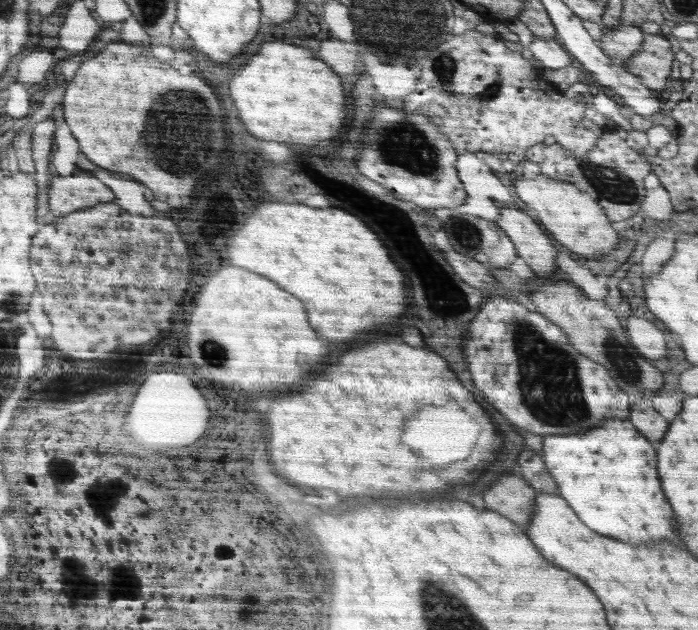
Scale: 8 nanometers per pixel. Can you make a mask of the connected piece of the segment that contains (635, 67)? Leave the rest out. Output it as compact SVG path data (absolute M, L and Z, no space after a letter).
M648 34L641 49L632 55L628 63L624 63L624 68L628 73L639 76L648 90L660 94L666 86L672 64L674 56L667 36Z

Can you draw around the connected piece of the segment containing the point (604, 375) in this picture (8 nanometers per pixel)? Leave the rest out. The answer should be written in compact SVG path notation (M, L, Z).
M502 296L484 298L480 311L470 321L468 332L464 334L464 354L472 380L486 400L494 404L512 424L526 428L532 434L576 434L596 428L608 418L629 420L631 415L630 394L618 385L610 370L580 353L554 321L542 313L522 305L519 301Z

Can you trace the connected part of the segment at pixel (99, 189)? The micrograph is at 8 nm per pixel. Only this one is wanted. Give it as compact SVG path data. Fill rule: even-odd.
M58 174L52 179L50 210L56 217L94 208L98 204L113 202L114 199L115 193L92 174Z

